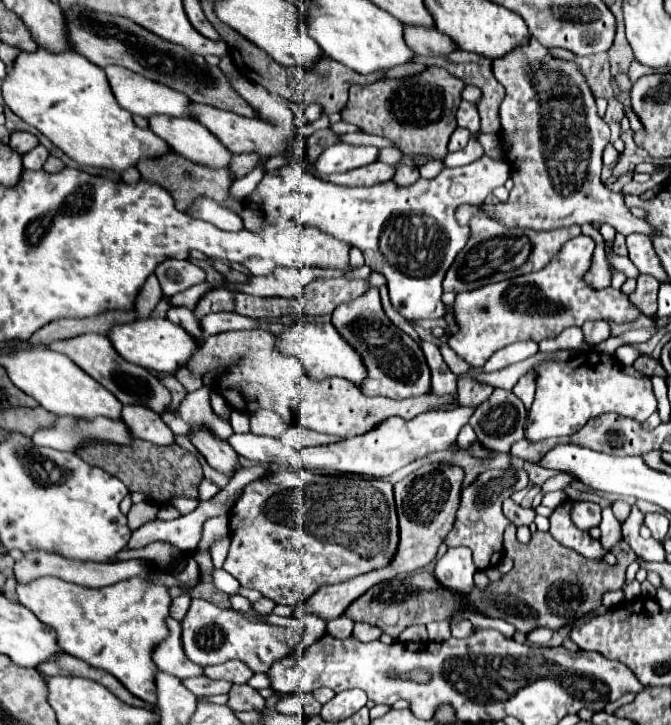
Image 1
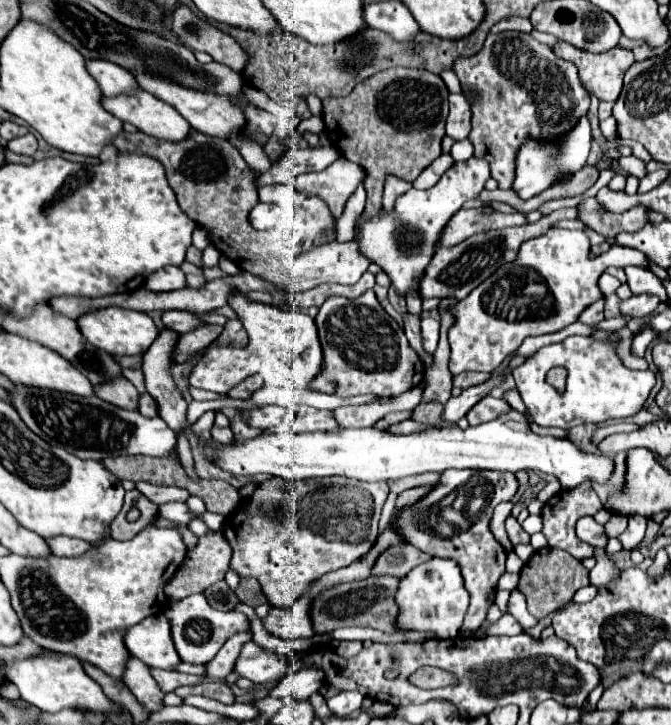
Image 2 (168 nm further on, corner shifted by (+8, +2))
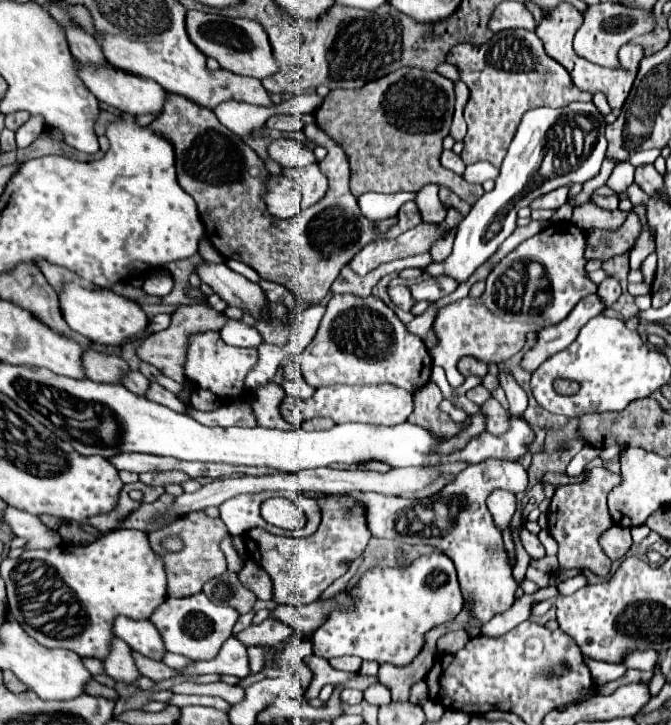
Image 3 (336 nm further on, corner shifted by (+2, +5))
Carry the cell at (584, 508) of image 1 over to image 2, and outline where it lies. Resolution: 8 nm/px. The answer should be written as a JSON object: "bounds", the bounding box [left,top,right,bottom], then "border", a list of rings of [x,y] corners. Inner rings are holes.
{"bounds":[577,516,607,548],"border":[[[583,516],[583,518],[577,520],[577,536],[579,536],[579,540],[583,540],[591,546],[605,548],[605,544],[607,544],[605,530],[603,530],[601,524],[597,524],[593,520],[593,516]]]}

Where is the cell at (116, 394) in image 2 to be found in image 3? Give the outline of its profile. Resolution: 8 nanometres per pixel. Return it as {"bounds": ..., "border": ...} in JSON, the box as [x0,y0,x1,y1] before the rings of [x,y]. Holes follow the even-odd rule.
{"bounds":[83,349,129,383],"border":[[[93,349],[83,351],[83,371],[85,377],[99,383],[119,383],[121,375],[129,373],[129,365],[117,355],[97,353]]]}

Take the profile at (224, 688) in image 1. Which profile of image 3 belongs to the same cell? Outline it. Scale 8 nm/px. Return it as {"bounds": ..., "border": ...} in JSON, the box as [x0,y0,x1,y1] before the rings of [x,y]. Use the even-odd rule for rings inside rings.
{"bounds":[133,651,175,681],"border":[[[133,651],[133,659],[135,659],[135,665],[137,665],[139,673],[145,675],[145,677],[149,677],[149,679],[153,679],[153,681],[171,679],[175,675],[175,671],[171,667],[167,667],[165,663],[155,661],[155,659],[147,659],[147,657],[143,657],[137,651]]]}

